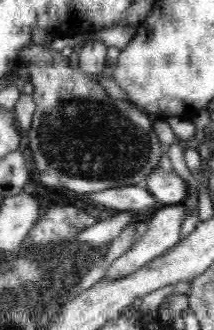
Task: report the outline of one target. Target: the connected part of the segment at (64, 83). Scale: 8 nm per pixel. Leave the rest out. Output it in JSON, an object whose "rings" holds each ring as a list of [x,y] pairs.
{"rings":[[[31,43],[24,46],[19,53],[21,62],[18,63],[28,69],[35,87],[31,94],[36,109],[32,116],[31,128],[25,134],[25,147],[33,155],[32,161],[39,173],[41,185],[52,188],[63,186],[84,196],[112,187],[144,185],[148,174],[155,169],[164,154],[162,143],[153,130],[149,113],[125,99],[109,96],[95,77],[81,71],[79,73],[73,71],[68,57],[63,57],[59,51],[53,51],[51,44]]]}

